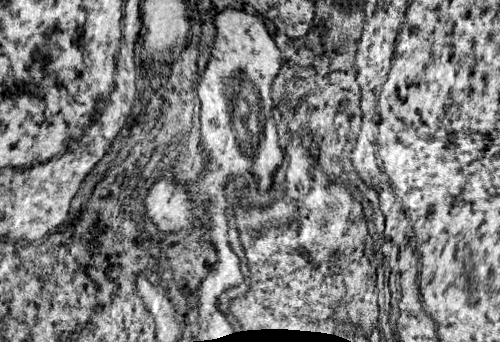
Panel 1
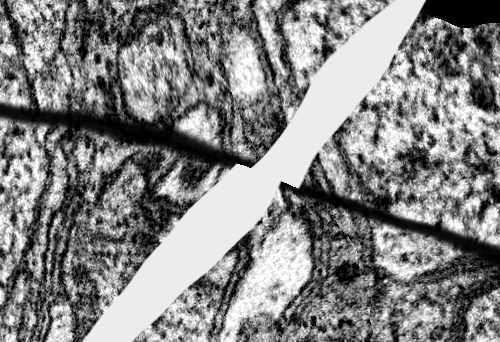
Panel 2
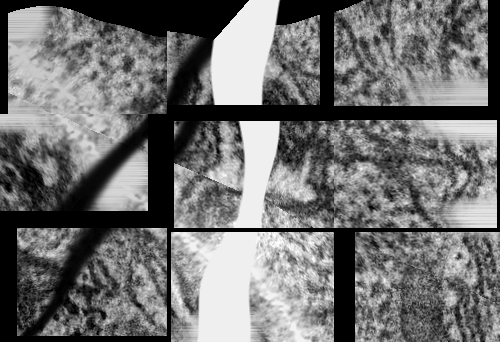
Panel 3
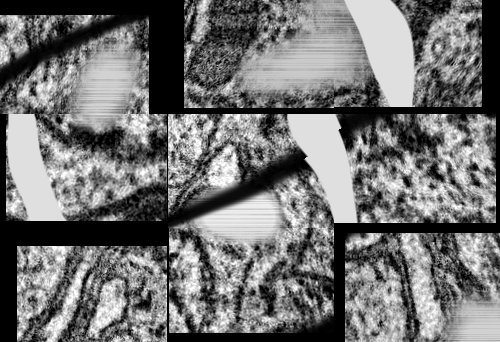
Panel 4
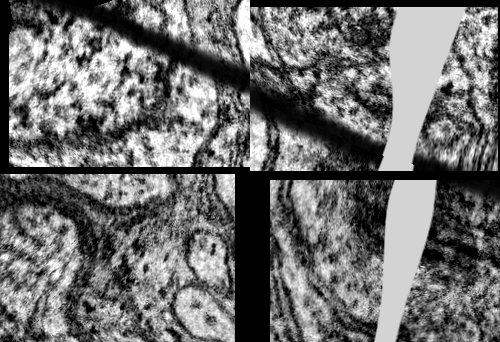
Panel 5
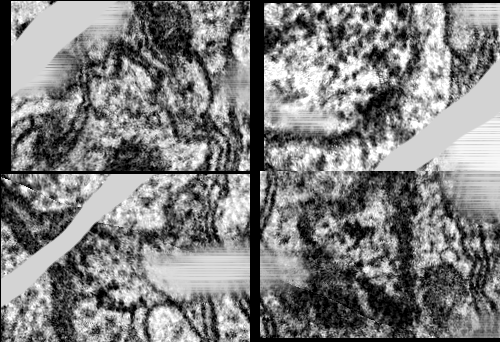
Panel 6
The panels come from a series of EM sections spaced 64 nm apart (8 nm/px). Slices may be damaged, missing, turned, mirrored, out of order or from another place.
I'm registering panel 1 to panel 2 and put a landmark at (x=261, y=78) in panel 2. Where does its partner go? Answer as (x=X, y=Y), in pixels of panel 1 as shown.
(x=147, y=24)

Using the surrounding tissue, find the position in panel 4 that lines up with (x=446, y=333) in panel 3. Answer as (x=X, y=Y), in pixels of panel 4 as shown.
(x=206, y=48)

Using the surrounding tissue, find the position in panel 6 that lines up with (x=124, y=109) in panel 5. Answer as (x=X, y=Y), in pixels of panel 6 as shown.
(x=350, y=121)

